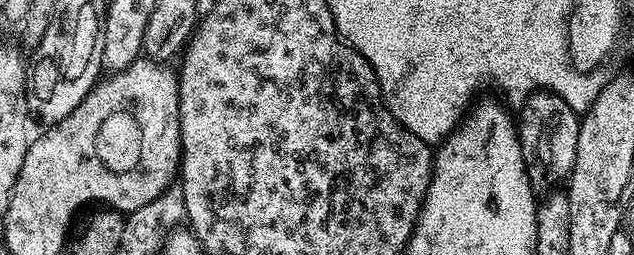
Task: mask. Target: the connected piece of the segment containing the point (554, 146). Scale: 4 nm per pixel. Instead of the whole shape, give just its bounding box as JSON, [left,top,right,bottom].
[516,91,581,190]

